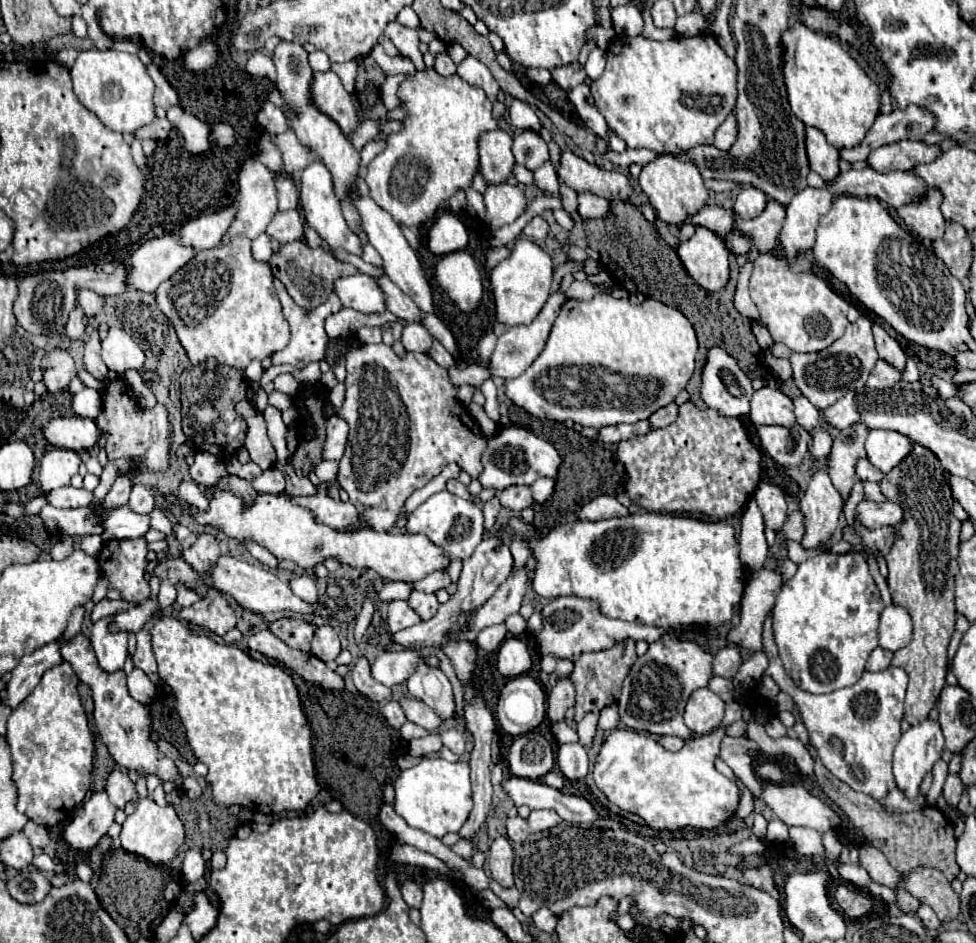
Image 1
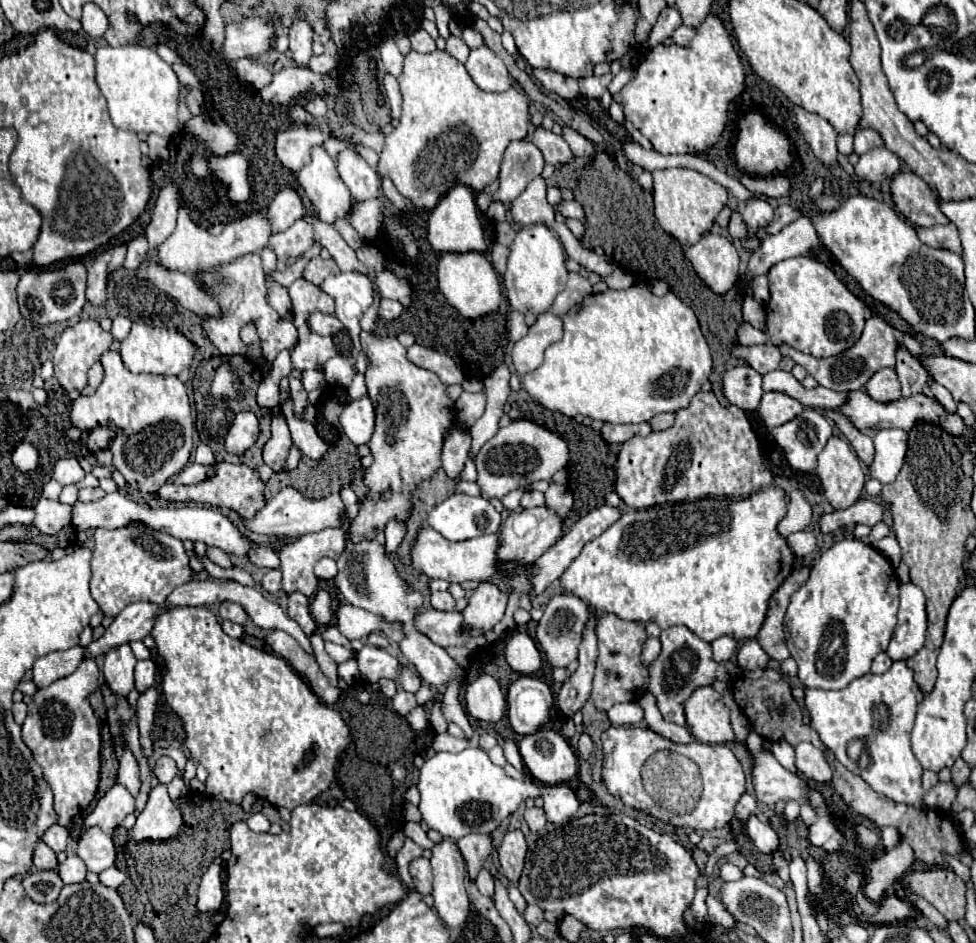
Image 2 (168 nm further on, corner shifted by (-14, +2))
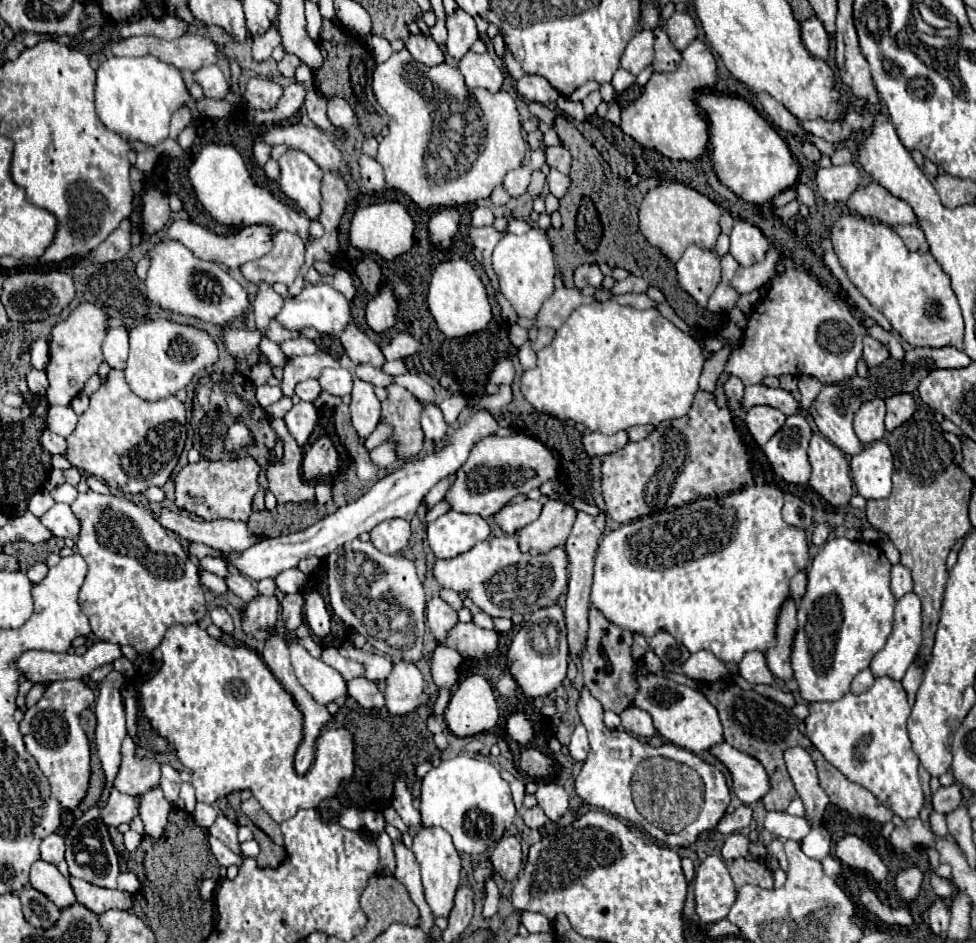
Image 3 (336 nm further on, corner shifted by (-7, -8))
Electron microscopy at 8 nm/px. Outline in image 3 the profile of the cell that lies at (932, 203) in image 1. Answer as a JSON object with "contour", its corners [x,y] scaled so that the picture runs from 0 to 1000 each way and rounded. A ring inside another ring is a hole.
{"contour":[[[889,193],[881,197],[869,212],[871,223],[885,231],[902,233],[910,240],[922,238],[939,238],[939,227],[934,227],[934,218],[916,206],[910,206],[902,195]]]}

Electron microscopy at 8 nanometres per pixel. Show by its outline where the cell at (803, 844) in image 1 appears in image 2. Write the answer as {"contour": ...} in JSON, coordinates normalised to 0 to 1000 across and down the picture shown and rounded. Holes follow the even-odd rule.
{"contour":[[[921,893],[915,901],[909,901],[905,908],[890,914],[890,929],[886,937],[886,950],[894,957],[905,952],[909,940],[919,933],[938,912],[935,901],[929,893]]]}

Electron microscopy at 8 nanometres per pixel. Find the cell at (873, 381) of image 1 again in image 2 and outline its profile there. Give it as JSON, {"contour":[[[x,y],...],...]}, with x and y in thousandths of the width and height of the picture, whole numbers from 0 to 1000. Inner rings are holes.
{"contour":[[[915,390],[899,392],[890,401],[890,405],[886,407],[886,416],[888,416],[888,420],[892,420],[899,426],[921,424],[923,422],[923,416],[921,416],[921,403],[919,403],[917,392]]]}

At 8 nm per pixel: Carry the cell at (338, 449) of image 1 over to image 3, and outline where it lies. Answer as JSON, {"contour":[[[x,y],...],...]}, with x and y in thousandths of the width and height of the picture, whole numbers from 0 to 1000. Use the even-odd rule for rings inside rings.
{"contour":[[[367,401],[363,403],[363,414],[361,414],[359,445],[369,469],[373,469],[383,458],[389,445],[389,424],[383,418],[383,409]]]}

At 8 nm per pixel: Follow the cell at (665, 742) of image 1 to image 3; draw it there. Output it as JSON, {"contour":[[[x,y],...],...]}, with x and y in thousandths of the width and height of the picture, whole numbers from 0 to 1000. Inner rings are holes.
{"contour":[[[645,749],[635,757],[639,774],[648,776],[656,783],[668,783],[672,778],[672,772],[668,770],[668,759],[660,757],[660,753],[652,753],[652,749]]]}

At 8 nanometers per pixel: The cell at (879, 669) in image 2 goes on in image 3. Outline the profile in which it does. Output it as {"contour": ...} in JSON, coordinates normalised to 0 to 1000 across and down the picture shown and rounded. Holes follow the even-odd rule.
{"contour":[[[887,708],[887,710],[883,710],[883,713],[873,721],[873,734],[877,734],[877,736],[887,734],[887,732],[893,727],[893,723],[895,723],[895,715]]]}

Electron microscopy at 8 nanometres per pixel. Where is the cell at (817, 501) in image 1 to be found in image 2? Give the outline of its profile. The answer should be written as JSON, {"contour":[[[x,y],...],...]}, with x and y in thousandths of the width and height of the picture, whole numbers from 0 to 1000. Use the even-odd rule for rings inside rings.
{"contour":[[[851,462],[839,481],[837,503],[853,539],[868,539],[880,530],[886,503],[876,477],[866,464]]]}

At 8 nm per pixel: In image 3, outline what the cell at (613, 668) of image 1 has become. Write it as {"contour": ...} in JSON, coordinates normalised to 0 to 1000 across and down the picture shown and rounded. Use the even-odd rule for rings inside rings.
{"contour":[[[605,645],[605,668],[596,696],[596,715],[598,727],[619,749],[619,753],[635,757],[637,753],[648,749],[648,736],[652,736],[650,706],[652,702],[648,700],[648,670],[635,668],[631,662],[623,660],[611,645]]]}

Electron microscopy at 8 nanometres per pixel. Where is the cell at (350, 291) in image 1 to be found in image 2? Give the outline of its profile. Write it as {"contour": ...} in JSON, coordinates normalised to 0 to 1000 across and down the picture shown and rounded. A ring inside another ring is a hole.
{"contour":[[[349,288],[347,293],[335,293],[327,305],[343,318],[343,337],[360,352],[362,365],[366,365],[370,333],[382,320],[378,295],[366,288]]]}

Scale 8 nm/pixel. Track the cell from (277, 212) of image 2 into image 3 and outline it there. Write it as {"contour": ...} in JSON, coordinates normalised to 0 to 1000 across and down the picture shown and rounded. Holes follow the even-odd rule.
{"contour":[[[178,233],[174,238],[174,242],[170,244],[170,250],[176,255],[186,257],[193,265],[199,267],[201,274],[205,276],[219,276],[225,280],[232,280],[236,284],[244,284],[254,276],[262,276],[268,274],[270,269],[275,269],[275,265],[279,265],[279,257],[281,257],[281,242],[279,238],[270,238],[270,240],[252,240],[248,242],[244,248],[240,250],[221,250],[219,246],[199,238],[199,235],[191,235],[191,233]]]}

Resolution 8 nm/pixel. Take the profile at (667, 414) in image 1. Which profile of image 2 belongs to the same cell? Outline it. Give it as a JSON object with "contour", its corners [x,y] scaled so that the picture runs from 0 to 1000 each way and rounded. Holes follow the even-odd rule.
{"contour":[[[673,439],[665,445],[665,452],[669,456],[683,456],[683,454],[688,454],[690,448],[692,448],[692,439]]]}

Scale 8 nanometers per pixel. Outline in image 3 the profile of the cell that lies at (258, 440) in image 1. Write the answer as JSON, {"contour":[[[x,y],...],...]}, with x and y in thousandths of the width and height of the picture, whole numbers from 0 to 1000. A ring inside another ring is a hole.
{"contour":[[[279,445],[277,448],[283,464],[291,469],[291,484],[285,486],[281,479],[275,481],[275,520],[283,526],[287,534],[291,532],[322,532],[322,513],[311,511],[311,505],[307,503],[309,494],[309,477],[297,462],[297,458],[291,452],[291,445]]]}

